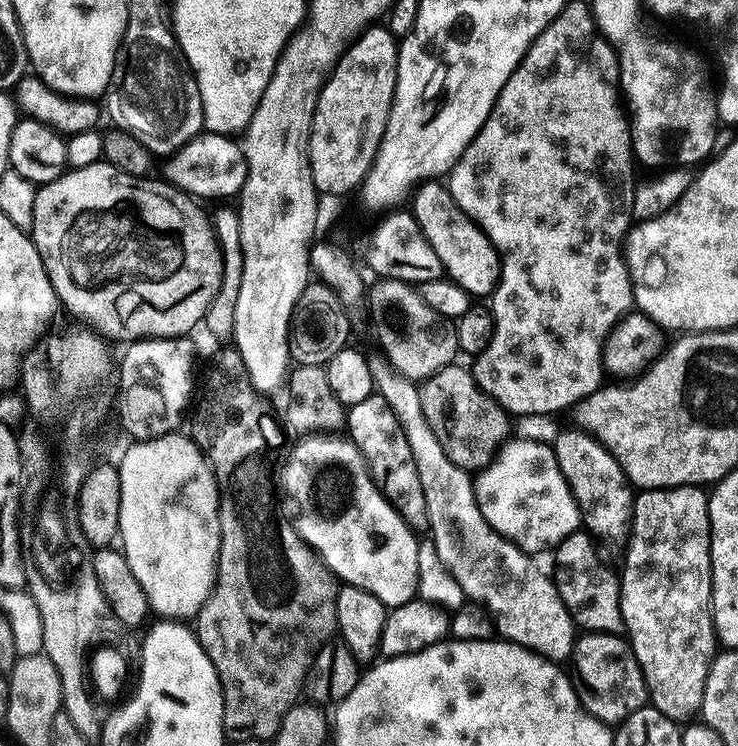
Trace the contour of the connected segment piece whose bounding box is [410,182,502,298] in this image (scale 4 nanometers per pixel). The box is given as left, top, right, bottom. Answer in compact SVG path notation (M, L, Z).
M440 182L422 184L411 197L410 211L416 217L424 237L434 246L434 254L442 262L447 279L459 286L469 297L491 297L500 280L500 261L502 259L490 238L454 202L447 187Z

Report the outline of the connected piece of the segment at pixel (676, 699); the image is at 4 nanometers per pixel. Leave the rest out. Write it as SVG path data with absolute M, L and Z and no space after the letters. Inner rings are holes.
M700 486L641 491L632 506L632 534L622 556L624 573L618 576L624 632L644 675L651 707L677 722L691 721L699 713L712 657L718 652L716 628L712 625L708 497L709 493Z

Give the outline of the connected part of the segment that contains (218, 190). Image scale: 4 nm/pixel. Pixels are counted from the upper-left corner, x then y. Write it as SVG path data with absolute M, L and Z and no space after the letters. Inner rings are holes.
M207 130L186 141L164 161L163 179L189 196L201 201L216 200L219 196L235 197L246 182L246 158L244 149L233 137L220 136Z

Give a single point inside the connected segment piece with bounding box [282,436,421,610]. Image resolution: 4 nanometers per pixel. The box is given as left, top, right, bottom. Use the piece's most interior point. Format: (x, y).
(344, 517)

